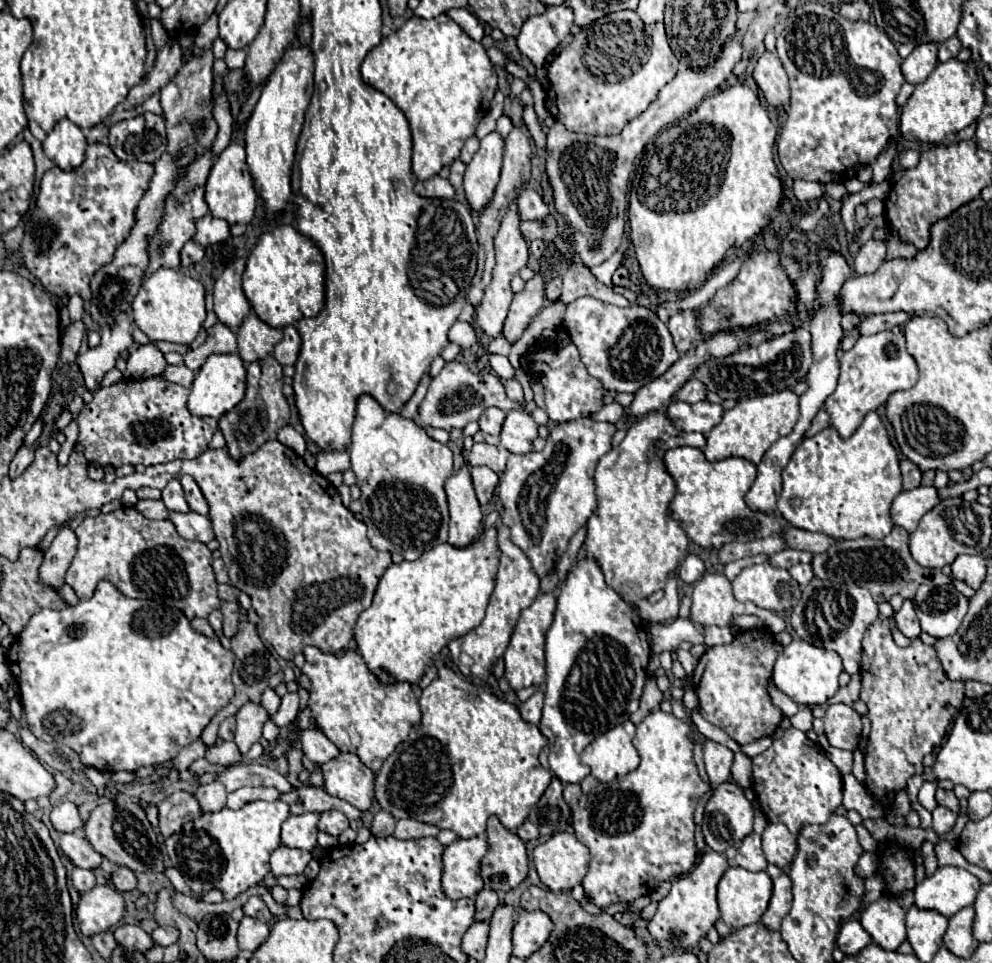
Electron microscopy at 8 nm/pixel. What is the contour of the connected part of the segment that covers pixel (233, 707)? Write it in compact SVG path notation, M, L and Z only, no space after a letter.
M242 622L240 628L238 628L238 634L232 638L232 652L234 652L234 672L232 672L232 682L234 682L234 688L236 688L236 694L234 698L230 700L230 704L226 708L222 708L214 718L212 722L206 726L206 730L202 732L202 742L206 742L206 746L212 746L216 742L216 732L218 732L218 726L224 718L232 716L238 712L238 708L248 702L248 700L254 700L254 702L260 702L260 696L262 692L268 688L268 678L276 672L280 672L280 664L276 662L276 658L272 656L272 652L262 644L260 636L258 636L258 628L256 624L250 624L250 622Z

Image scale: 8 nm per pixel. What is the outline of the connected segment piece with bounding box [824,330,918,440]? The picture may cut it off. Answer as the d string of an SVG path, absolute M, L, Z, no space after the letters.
M890 330L860 336L856 346L844 352L840 360L838 388L824 400L824 410L830 414L830 428L834 428L842 440L850 438L866 412L878 410L896 390L910 390L916 384L916 378L918 368L914 358L906 352L904 336L896 336Z

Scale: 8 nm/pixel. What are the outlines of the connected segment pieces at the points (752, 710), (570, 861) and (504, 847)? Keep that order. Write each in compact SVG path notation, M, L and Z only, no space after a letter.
M768 630L740 632L728 646L706 648L692 674L698 712L738 744L750 744L762 736L772 736L782 720L782 712L770 702L764 688L764 682L770 680L778 650L782 650L782 646Z
M554 834L534 848L534 864L542 884L552 892L572 890L588 872L590 852L574 834Z
M496 816L488 818L488 852L480 862L484 886L496 892L516 888L528 874L528 856L524 842L504 828Z

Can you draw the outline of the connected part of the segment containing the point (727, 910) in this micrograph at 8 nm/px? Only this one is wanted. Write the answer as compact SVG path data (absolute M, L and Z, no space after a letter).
M730 866L718 882L720 914L730 928L744 928L756 924L766 912L770 896L772 896L772 880L766 872L748 872L740 866Z

